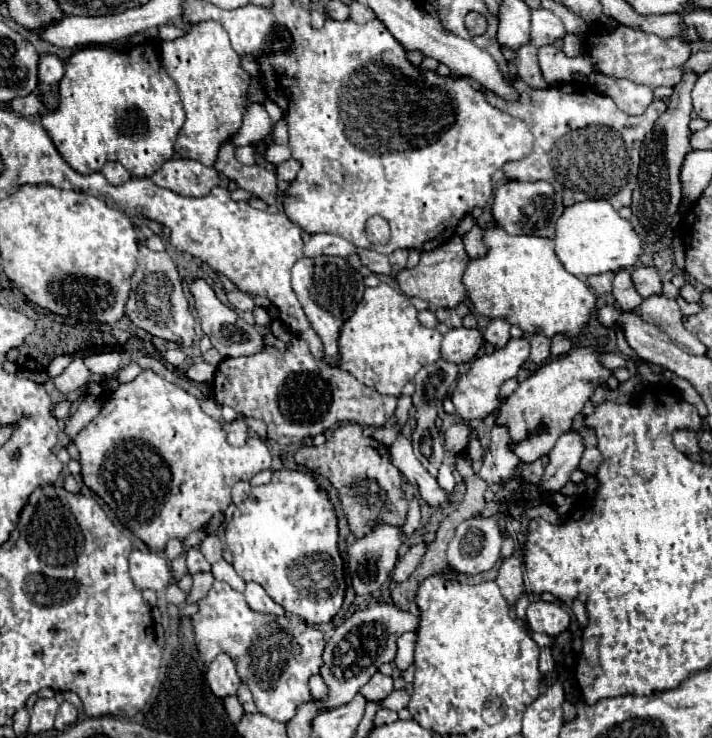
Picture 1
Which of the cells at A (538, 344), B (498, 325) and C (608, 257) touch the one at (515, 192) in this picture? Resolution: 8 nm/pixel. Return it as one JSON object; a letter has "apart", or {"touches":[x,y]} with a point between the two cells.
{"A":"apart","B":"apart","C":{"touches":[556,222]}}

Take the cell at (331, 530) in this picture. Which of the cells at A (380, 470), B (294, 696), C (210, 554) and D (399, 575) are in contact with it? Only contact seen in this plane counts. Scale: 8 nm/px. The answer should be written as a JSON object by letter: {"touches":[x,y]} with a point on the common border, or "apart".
{"A":{"touches":[306,470]},"B":{"touches":[301,619]},"C":{"touches":[223,543]},"D":"apart"}

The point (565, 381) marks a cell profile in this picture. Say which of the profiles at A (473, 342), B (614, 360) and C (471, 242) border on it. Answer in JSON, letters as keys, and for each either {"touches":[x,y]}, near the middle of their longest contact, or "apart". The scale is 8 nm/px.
{"A":"apart","B":{"touches":[602,364]},"C":"apart"}

